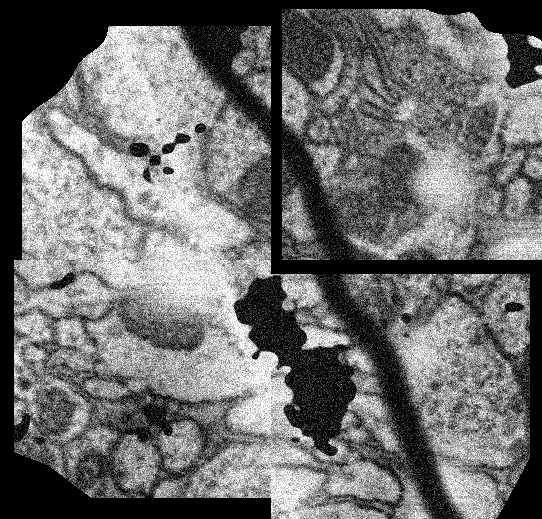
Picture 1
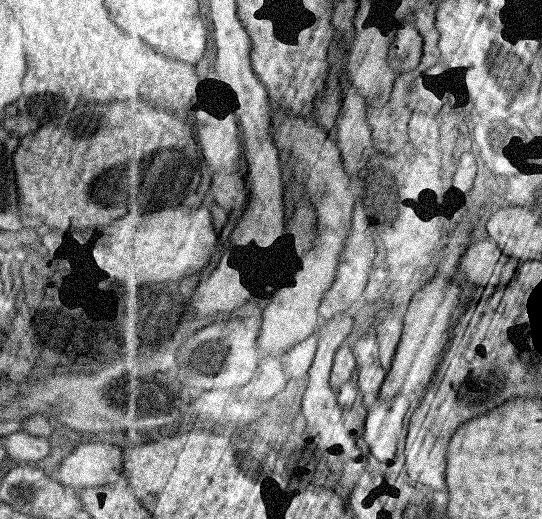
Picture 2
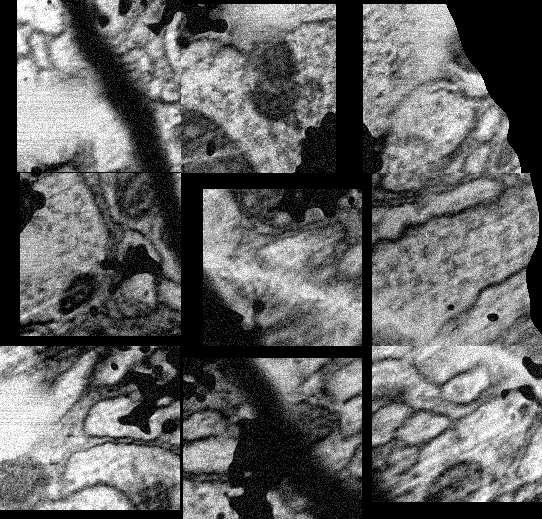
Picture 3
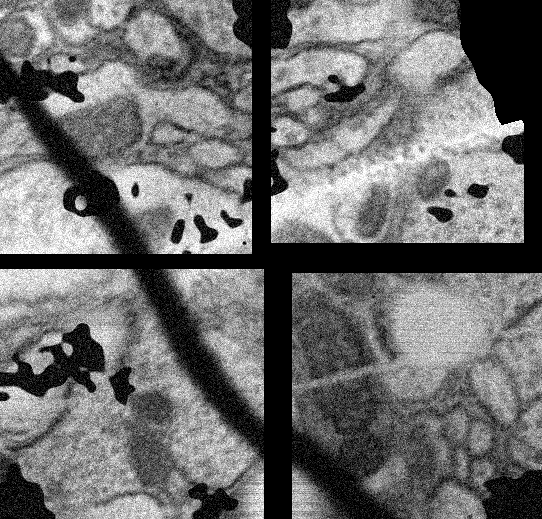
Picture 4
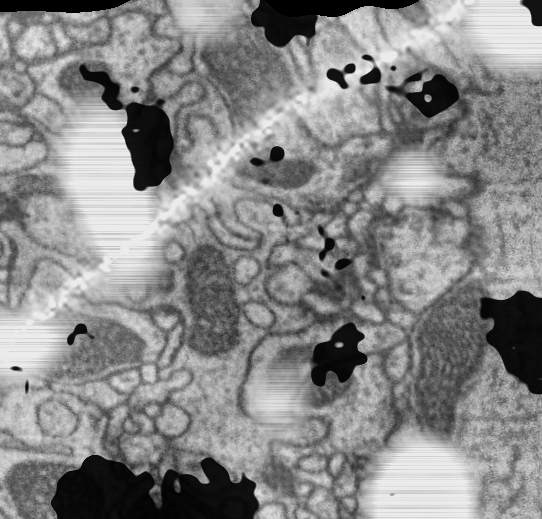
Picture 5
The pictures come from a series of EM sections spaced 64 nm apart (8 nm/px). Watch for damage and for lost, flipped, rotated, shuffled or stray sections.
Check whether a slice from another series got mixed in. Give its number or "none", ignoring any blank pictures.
5

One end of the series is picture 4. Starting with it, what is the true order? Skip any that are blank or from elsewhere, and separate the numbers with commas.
4, 3, 1, 2

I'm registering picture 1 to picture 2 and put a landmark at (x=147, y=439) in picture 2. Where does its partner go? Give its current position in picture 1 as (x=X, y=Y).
(x=428, y=311)

